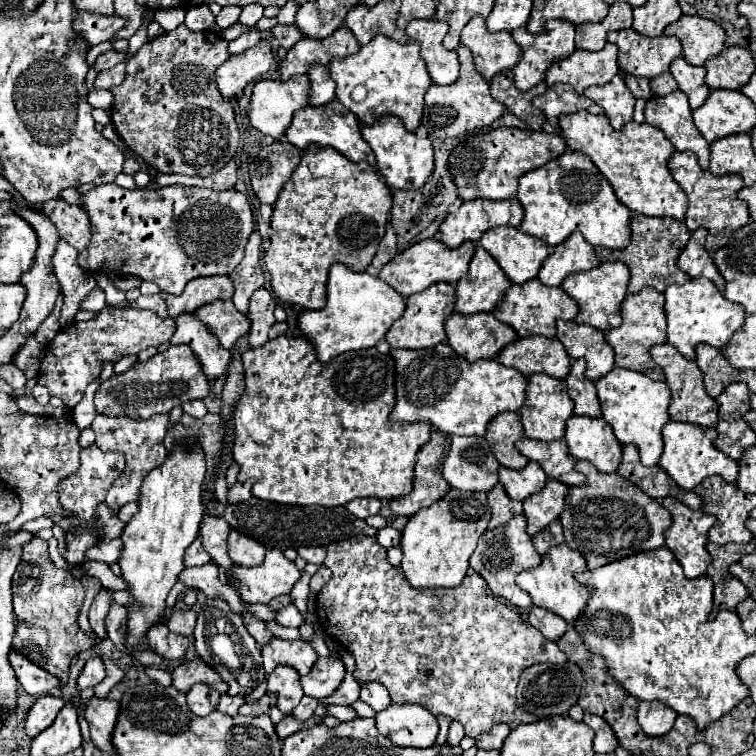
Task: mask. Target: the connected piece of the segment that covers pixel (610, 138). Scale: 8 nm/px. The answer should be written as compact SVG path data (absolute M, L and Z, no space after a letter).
M587 110L561 116L559 128L569 150L589 156L613 186L617 200L631 212L647 216L671 216L677 220L685 218L687 196L667 168L667 160L671 158L675 148L661 130L645 122L629 122L627 126L623 126L623 130L613 130L605 114L591 114Z

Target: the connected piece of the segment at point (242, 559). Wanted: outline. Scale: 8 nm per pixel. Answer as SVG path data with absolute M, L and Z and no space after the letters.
M237 530L229 532L227 546L229 546L231 560L241 564L241 566L257 566L265 558L265 548L259 542L255 542L253 538L239 534Z

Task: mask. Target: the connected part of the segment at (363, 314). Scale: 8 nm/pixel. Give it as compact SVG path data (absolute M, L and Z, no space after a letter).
M333 264L327 282L327 304L321 310L303 310L299 316L299 330L315 346L319 362L329 362L331 358L347 350L373 348L381 338L385 338L389 326L405 312L405 300L383 280L369 276L367 272L353 272L345 264Z

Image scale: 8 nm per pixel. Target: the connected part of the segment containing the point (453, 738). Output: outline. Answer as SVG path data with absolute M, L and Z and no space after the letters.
M451 722L451 728L449 728L449 736L447 736L447 744L449 746L457 746L459 742L461 742L461 738L465 736L465 732L463 732L463 726L459 724L459 722Z

